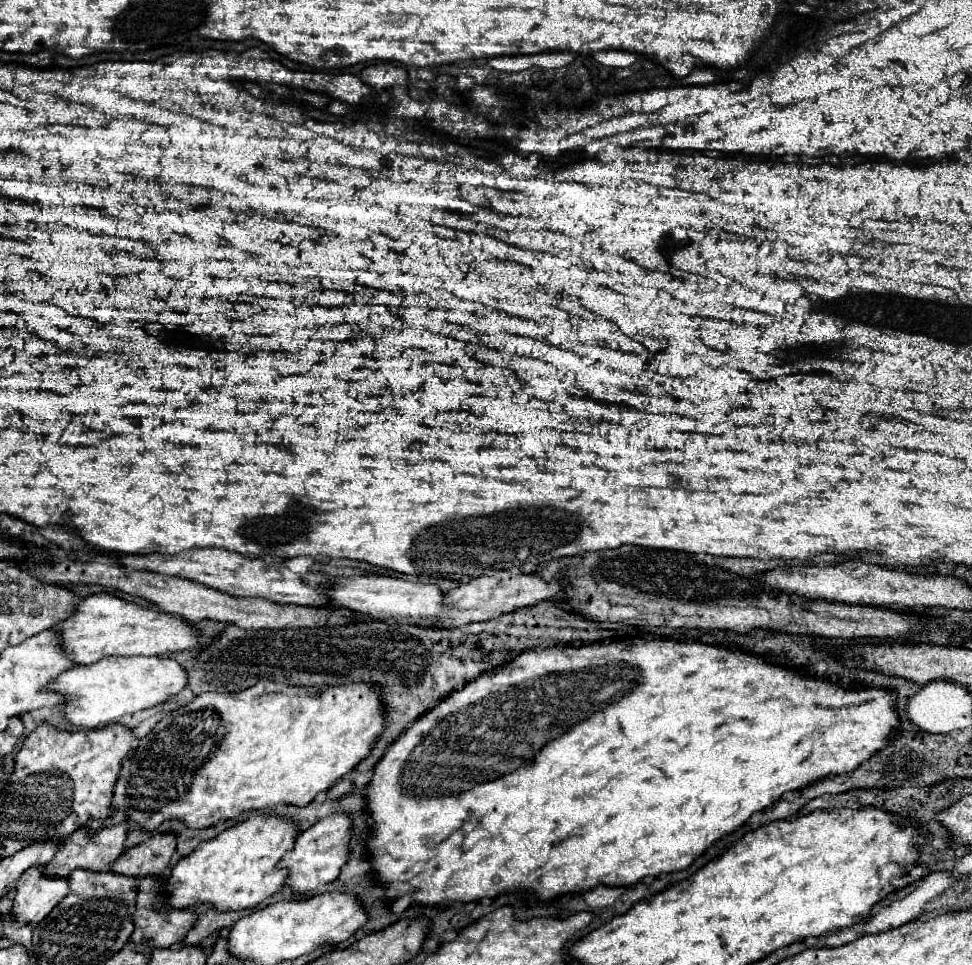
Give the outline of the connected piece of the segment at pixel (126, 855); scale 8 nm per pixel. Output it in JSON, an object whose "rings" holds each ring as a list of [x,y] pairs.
{"rings":[[[160,833],[150,837],[148,841],[126,849],[110,867],[110,871],[144,877],[144,875],[160,875],[168,871],[170,859],[176,851],[176,835]]]}

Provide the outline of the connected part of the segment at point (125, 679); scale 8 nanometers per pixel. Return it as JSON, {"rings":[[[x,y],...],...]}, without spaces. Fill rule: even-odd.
{"rings":[[[104,657],[92,665],[78,665],[64,671],[64,675],[54,679],[54,683],[50,685],[52,691],[64,693],[68,697],[68,701],[64,703],[66,719],[84,729],[104,727],[106,723],[118,721],[122,715],[162,705],[164,701],[178,695],[186,687],[188,687],[186,669],[176,659],[170,659],[170,657]]]}

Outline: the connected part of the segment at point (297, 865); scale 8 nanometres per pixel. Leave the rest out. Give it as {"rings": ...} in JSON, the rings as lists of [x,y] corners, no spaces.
{"rings":[[[334,813],[330,817],[320,819],[310,829],[302,831],[296,839],[294,849],[288,851],[288,855],[284,855],[284,859],[280,863],[280,867],[288,867],[288,871],[290,871],[286,885],[292,887],[294,891],[306,893],[306,891],[316,889],[318,885],[338,879],[342,867],[350,859],[350,839],[352,839],[350,813]]]}

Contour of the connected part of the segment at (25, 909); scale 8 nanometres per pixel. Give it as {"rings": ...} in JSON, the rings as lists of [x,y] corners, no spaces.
{"rings":[[[46,865],[30,867],[16,883],[12,915],[18,923],[40,923],[66,895],[68,879],[50,877],[44,873]]]}

